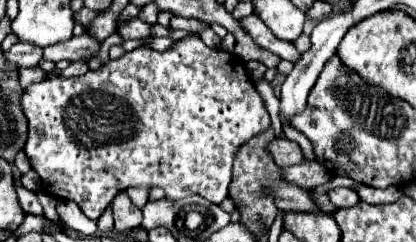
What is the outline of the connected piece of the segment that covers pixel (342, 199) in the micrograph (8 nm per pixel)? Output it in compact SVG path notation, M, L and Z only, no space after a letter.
M330 189L328 197L336 207L354 207L360 201L352 189Z

